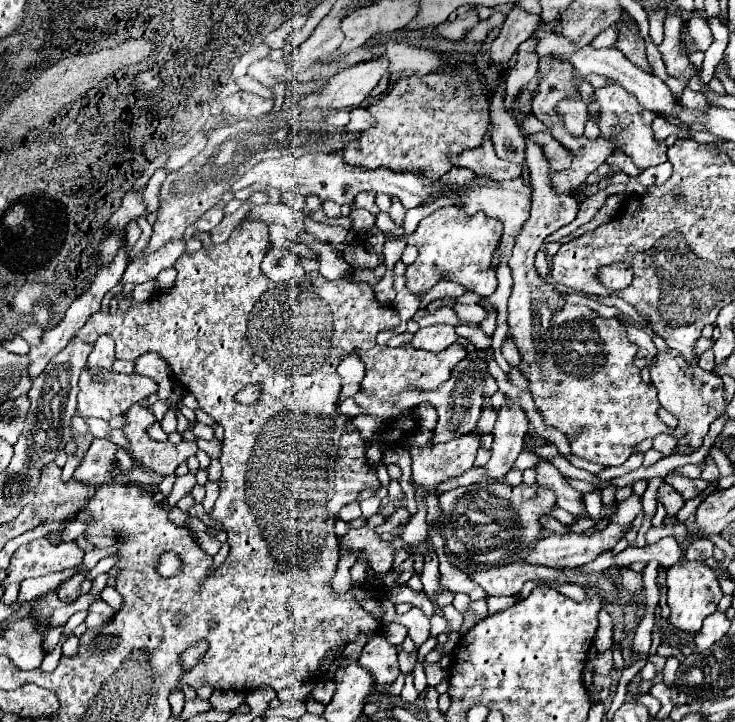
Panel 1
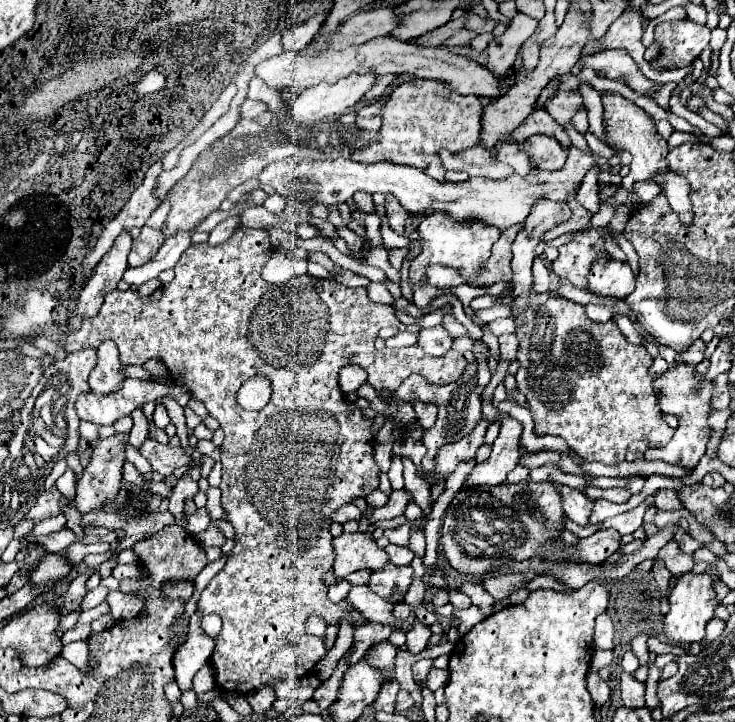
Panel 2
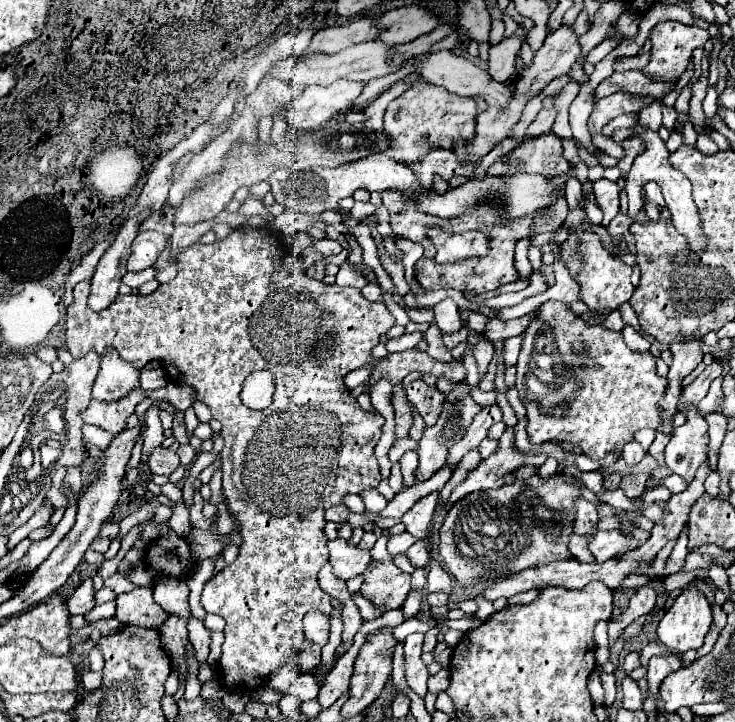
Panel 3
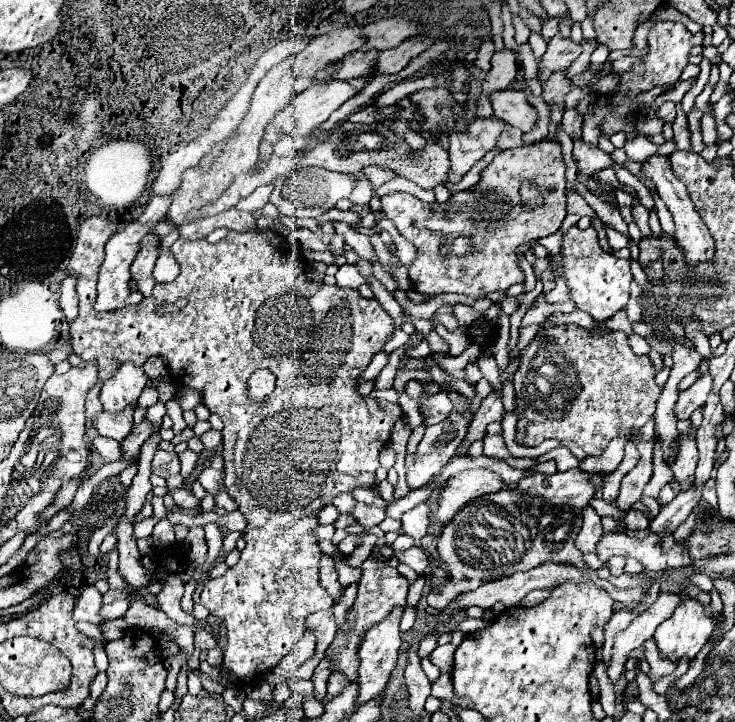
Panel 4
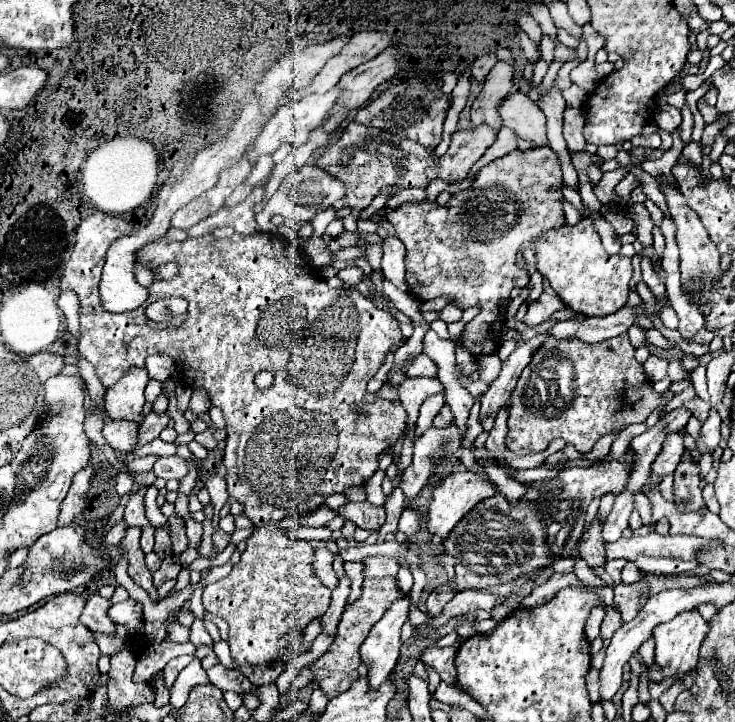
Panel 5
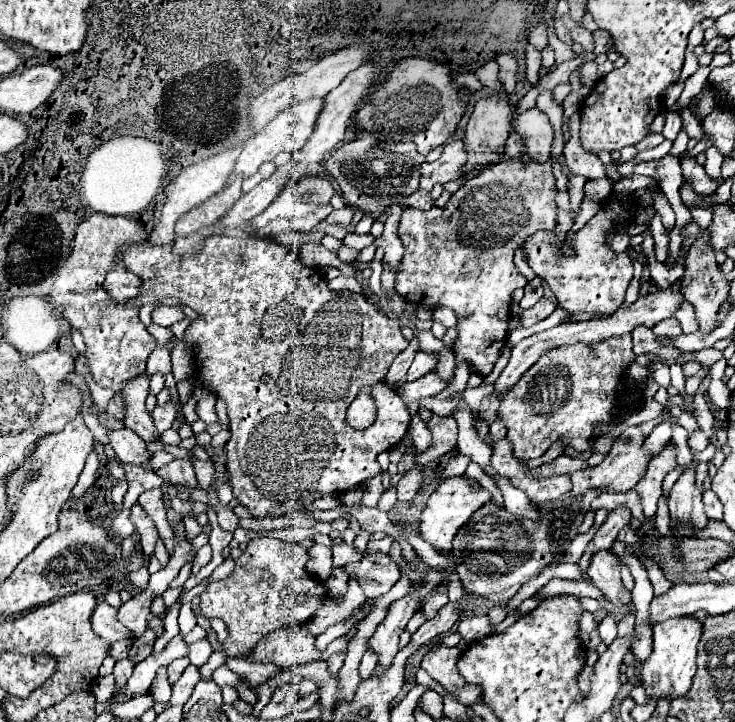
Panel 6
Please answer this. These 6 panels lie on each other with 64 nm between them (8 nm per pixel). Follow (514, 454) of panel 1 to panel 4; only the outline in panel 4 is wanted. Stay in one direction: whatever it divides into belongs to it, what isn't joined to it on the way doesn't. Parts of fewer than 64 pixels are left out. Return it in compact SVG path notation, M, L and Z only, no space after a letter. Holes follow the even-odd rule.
M557 447L555 449L549 450L536 459L538 464L548 460L554 460L557 464L557 471L560 472L576 468L579 466L580 462L580 460L577 459L566 447ZM486 468L450 476L440 492L434 518L446 526L452 522L452 516L468 502L484 494L494 494L498 490L502 490L502 478L496 472L490 472Z

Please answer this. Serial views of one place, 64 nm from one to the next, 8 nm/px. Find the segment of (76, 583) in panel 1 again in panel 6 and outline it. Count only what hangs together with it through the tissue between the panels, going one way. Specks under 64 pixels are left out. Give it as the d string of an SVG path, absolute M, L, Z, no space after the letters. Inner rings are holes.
M100 600L98 608L92 614L92 630L110 644L118 642L118 640L134 640L132 632L124 624L118 622L116 614L118 614L116 608L112 608L104 600Z

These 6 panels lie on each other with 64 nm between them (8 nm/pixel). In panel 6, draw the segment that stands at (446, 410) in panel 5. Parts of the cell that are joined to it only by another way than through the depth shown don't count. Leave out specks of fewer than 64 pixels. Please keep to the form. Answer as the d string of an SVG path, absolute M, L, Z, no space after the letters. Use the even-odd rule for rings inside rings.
M432 418L426 422L432 432L432 444L415 458L415 463L420 468L428 466L430 462L438 460L444 454L455 450L457 447L458 428L454 418Z

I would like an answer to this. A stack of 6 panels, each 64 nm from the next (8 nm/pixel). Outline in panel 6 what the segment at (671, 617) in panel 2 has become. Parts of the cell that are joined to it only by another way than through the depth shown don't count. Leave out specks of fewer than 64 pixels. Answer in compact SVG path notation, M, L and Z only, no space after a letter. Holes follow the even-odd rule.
M694 618L666 620L654 626L652 654L642 662L640 684L646 688L646 696L654 700L674 700L688 694L692 678L696 674L696 646L702 636L702 624Z

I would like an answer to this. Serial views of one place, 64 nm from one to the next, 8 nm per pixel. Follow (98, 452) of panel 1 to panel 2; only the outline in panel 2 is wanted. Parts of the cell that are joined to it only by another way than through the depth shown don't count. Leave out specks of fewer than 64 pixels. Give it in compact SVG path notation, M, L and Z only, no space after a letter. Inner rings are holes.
M114 434L112 438L100 440L98 446L94 448L90 464L84 468L82 478L76 482L76 510L80 514L88 514L92 510L104 510L104 506L118 496L122 480L122 464L126 460L124 456L126 444L128 444L128 434Z

